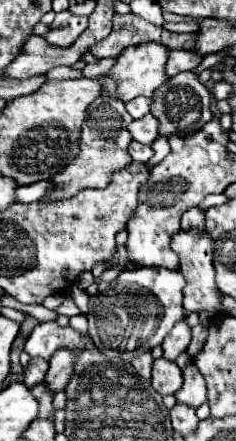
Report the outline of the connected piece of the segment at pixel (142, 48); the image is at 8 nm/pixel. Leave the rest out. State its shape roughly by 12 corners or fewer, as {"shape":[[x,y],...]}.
{"shape":[[129,46],[111,76],[119,100],[149,96],[167,82],[167,46]]}

